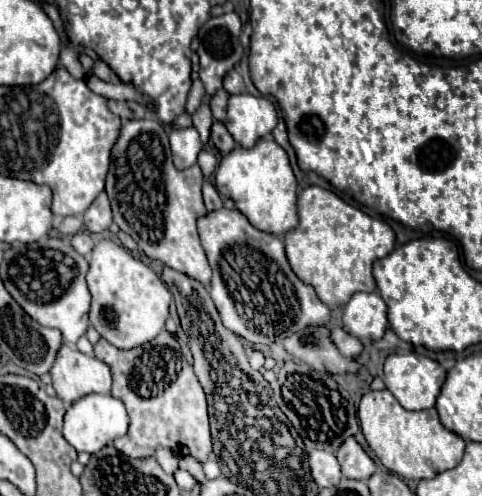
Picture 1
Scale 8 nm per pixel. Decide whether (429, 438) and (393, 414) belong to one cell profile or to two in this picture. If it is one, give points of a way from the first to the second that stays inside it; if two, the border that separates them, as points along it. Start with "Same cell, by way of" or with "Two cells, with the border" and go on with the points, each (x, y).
Same cell, by way of (408, 434)

